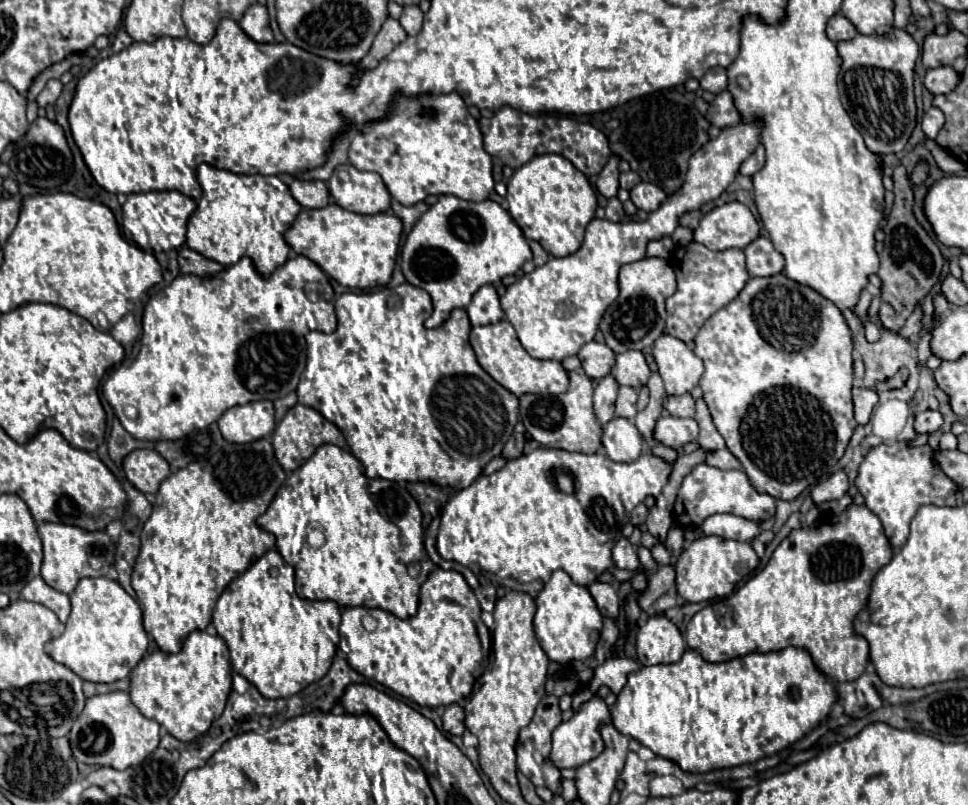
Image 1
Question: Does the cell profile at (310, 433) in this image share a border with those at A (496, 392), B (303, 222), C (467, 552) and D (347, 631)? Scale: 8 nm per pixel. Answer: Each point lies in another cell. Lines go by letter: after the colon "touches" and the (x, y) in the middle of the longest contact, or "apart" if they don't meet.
A: touches (327, 419)
B: apart
C: apart
D: apart

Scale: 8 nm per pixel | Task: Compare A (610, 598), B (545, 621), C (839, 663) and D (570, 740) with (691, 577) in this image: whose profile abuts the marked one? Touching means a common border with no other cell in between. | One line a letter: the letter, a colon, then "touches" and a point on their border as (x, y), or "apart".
A: apart
B: apart
C: touches (735, 589)
D: apart

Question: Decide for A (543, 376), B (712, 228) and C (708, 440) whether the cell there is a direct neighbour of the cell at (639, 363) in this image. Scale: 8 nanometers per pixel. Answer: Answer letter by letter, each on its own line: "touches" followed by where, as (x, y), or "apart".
A: apart
B: apart
C: apart

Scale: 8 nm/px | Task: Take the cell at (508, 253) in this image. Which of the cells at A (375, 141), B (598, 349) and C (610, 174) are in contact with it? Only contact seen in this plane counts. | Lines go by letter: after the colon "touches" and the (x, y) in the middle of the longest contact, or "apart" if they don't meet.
A: touches (462, 198)
B: apart
C: apart

